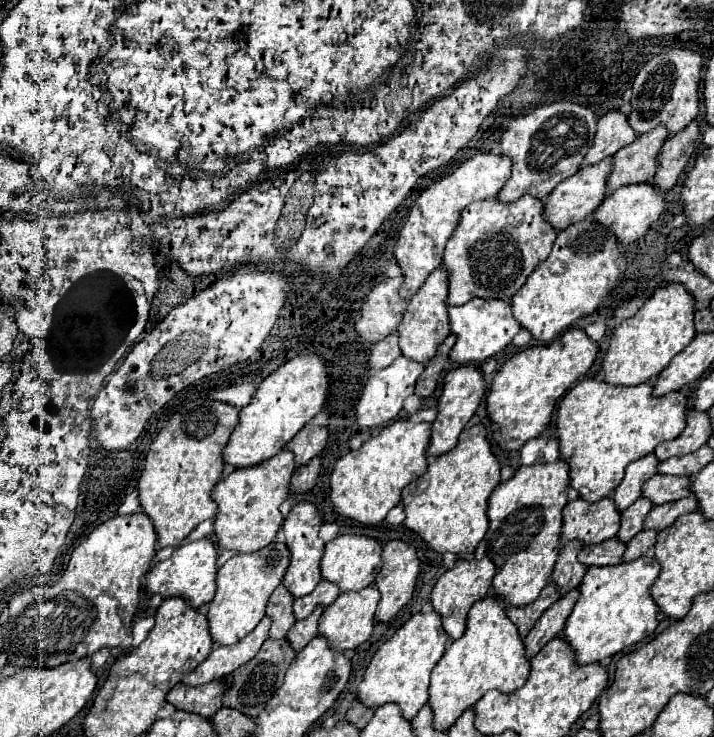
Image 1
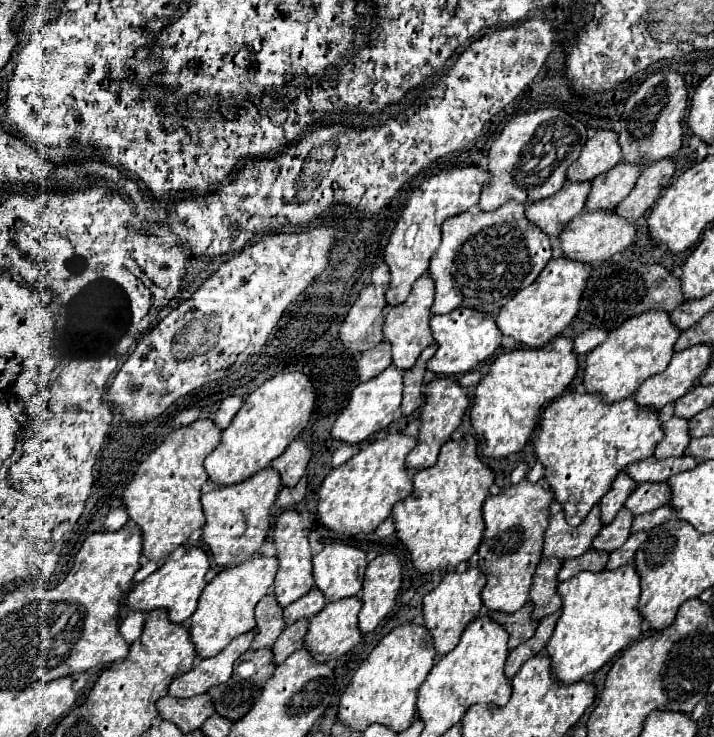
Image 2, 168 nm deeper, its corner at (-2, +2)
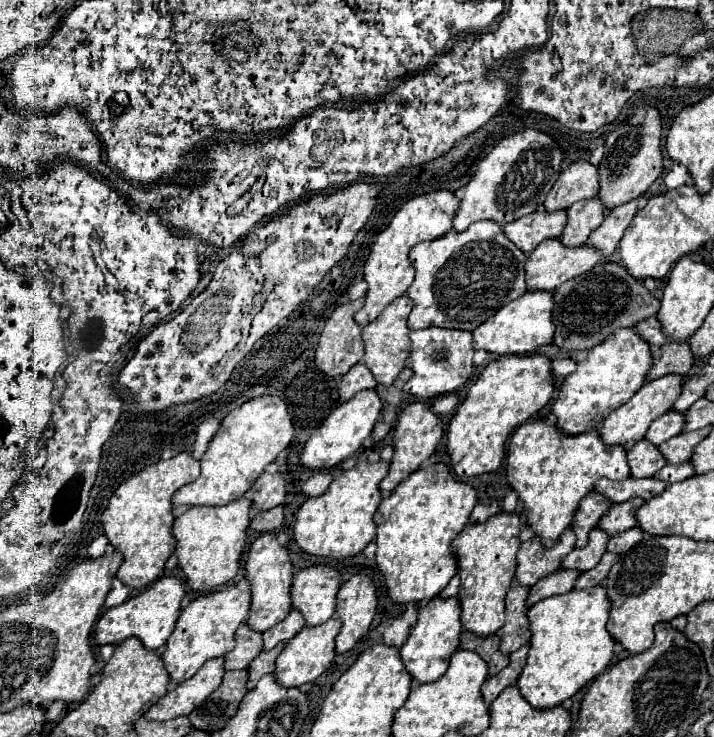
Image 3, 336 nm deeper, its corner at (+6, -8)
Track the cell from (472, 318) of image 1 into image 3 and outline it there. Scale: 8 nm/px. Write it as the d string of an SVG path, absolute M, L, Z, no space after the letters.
M430 327L422 331L410 333L412 347L410 347L410 359L408 365L412 367L414 375L404 385L406 393L412 393L420 399L432 399L436 395L450 393L458 387L462 387L468 377L472 375L474 363L474 349L472 349L472 333L470 331L456 331L456 329L442 329L442 327Z

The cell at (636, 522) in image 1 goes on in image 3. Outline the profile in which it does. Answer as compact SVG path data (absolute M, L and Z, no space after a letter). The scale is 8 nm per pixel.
M594 527L590 531L590 539L588 545L584 549L574 549L572 553L568 553L568 557L564 557L562 567L566 569L578 569L578 571L588 571L592 567L596 567L602 559L602 555L606 553L606 545L610 541L610 535L598 527Z

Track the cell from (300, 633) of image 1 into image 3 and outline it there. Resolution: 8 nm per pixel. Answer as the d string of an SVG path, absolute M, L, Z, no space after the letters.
M278 643L274 649L270 651L262 651L252 663L250 663L250 679L248 679L248 689L252 689L262 675L266 673L274 673L276 669L276 657L280 655L280 651L284 649L286 643Z

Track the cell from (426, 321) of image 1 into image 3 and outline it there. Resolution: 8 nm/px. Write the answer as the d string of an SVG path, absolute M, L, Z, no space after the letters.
M402 295L378 319L374 319L370 325L366 325L362 331L362 339L366 345L366 355L362 361L374 373L376 381L382 385L390 385L400 375L400 371L404 369L404 365L408 361L408 347L410 347L408 315L410 315L410 311L412 311L412 301L408 299L408 295Z

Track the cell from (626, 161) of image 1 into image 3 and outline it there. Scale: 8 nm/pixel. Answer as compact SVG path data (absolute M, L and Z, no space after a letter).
M592 197L588 201L580 201L574 203L568 209L568 225L562 233L562 243L568 247L576 247L586 243L586 239L590 237L590 233L600 227L600 223L604 221L604 217L608 215L608 207L602 207L604 203L600 203L600 197Z

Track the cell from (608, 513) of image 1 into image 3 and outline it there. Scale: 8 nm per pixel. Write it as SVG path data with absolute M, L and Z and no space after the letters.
M568 527L562 533L560 543L556 543L550 549L544 547L540 537L524 541L518 551L516 581L520 581L522 585L534 585L542 577L558 571L562 559L574 549L574 543L576 543L576 533L572 527Z

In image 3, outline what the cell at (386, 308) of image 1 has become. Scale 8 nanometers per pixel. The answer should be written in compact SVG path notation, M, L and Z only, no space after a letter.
M356 299L356 301L348 301L340 307L334 309L334 313L330 315L330 319L326 321L326 327L320 335L318 347L316 347L316 365L328 375L328 377L338 377L348 373L348 369L358 363L364 357L364 341L362 341L362 325L358 325L354 321L356 311L360 311L360 307L364 307L364 299Z

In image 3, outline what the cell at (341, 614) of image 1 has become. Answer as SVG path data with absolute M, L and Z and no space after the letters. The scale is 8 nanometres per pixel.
M332 617L322 625L304 627L294 639L290 639L286 643L284 651L276 659L276 679L278 679L278 683L284 685L284 687L300 687L304 683L316 681L330 667L330 663L336 657L334 641L336 641L336 635L338 635L340 627L342 627L340 619Z

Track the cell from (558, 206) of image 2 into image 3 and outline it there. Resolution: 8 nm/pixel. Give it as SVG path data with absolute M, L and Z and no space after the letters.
M536 211L504 225L504 233L524 253L532 253L538 243L550 237L560 237L568 221L566 211Z

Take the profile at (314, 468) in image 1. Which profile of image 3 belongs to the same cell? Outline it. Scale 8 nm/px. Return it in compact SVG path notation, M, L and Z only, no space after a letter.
M284 505L274 507L272 511L256 511L254 517L252 517L250 527L264 533L264 531L278 529L282 525L282 521L284 521Z

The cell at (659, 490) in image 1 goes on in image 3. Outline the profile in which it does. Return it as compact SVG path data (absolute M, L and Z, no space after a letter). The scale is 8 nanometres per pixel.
M628 499L624 503L612 505L610 511L600 519L598 527L604 529L610 535L616 535L620 531L632 529L632 527L638 525L638 521L636 521L636 509L640 509L642 505L644 505L642 499Z

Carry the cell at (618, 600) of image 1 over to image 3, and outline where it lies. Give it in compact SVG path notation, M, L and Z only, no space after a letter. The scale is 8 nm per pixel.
M596 585L542 599L528 609L532 639L526 667L516 685L532 707L548 709L560 705L610 665L616 645L616 639L606 629L610 607L604 587Z

